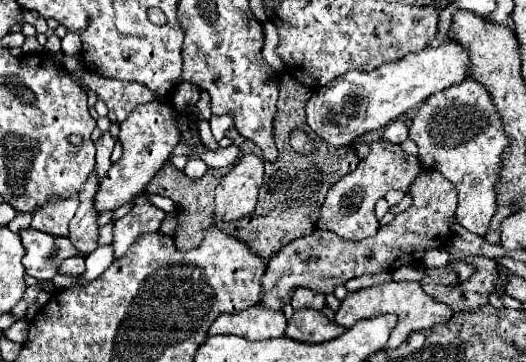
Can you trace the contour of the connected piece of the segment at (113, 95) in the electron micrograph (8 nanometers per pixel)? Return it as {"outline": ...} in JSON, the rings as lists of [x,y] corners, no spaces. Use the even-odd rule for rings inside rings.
{"outline":[[[83,69],[83,73],[75,75],[73,79],[79,85],[83,79],[85,87],[95,91],[97,97],[107,103],[109,119],[117,121],[117,123],[125,121],[127,115],[135,109],[135,105],[155,99],[155,91],[149,91],[149,87],[145,87],[141,83],[123,83],[119,79],[107,79],[93,71],[87,71],[87,69]]]}

